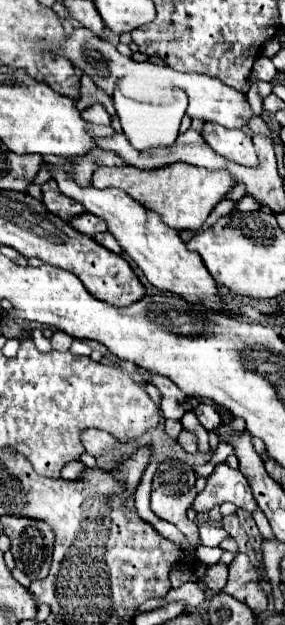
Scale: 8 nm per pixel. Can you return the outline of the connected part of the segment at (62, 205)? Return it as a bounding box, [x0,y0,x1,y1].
[42,180,84,220]

